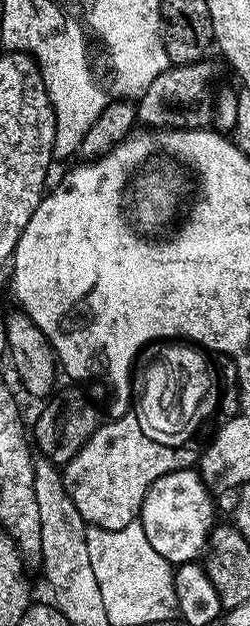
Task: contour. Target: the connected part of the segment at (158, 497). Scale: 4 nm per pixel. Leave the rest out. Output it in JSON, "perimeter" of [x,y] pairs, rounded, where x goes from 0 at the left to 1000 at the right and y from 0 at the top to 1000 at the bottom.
{"perimeter":[[[772,744],[672,754],[652,757],[652,764],[620,764],[620,770],[604,770],[604,776],[572,796],[556,832],[624,883],[644,885],[688,904],[768,901],[816,883],[820,871],[836,867],[836,851],[848,850],[860,835],[852,792],[856,788],[820,775],[816,760]]]}

